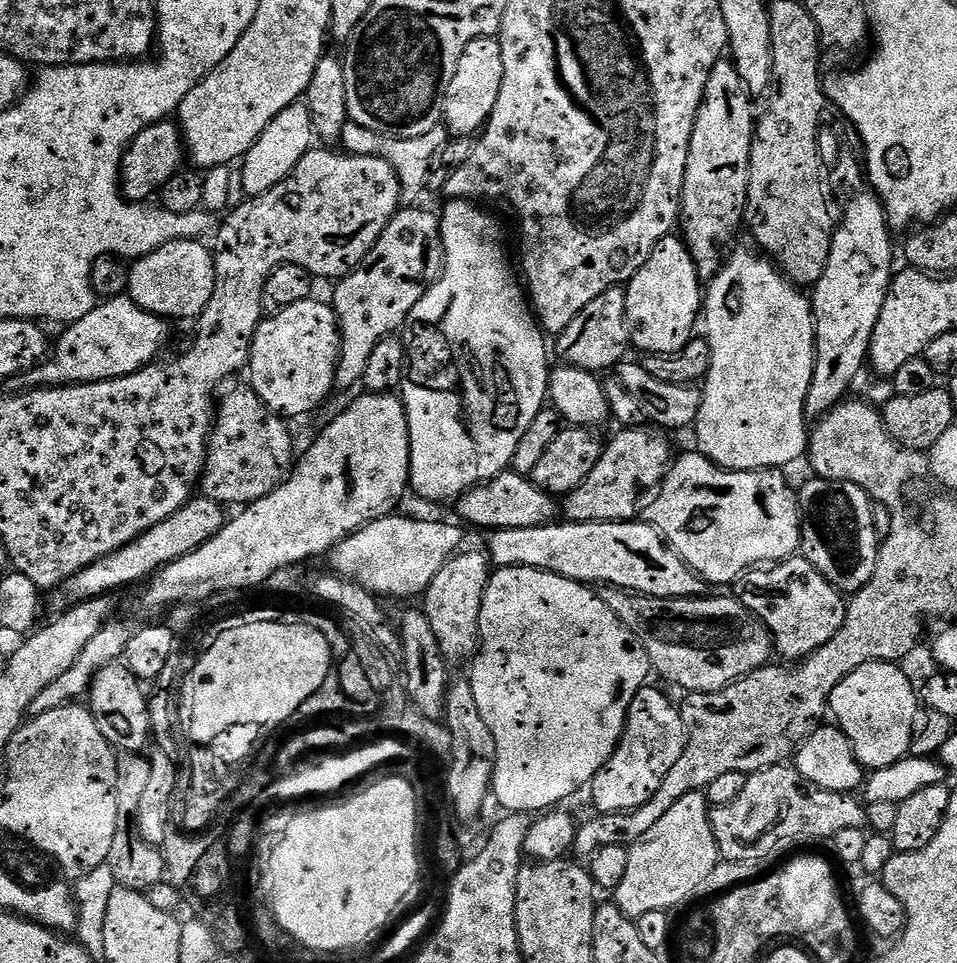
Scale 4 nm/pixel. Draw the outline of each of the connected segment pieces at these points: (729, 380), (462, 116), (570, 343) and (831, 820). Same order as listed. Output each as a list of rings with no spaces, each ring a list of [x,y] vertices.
[[[736,252],[732,257],[723,261],[720,273],[707,285],[706,299],[702,304],[702,324],[708,327],[706,339],[708,350],[712,353],[712,364],[708,368],[708,374],[702,381],[702,395],[700,397],[700,409],[696,415],[694,431],[699,451],[703,452],[709,460],[712,460],[720,468],[728,468],[731,472],[762,472],[765,470],[784,470],[787,464],[795,460],[803,461],[808,450],[810,439],[810,424],[806,419],[804,407],[806,406],[806,394],[810,390],[810,382],[816,365],[816,317],[812,311],[812,301],[804,296],[797,285],[789,282],[784,273],[771,259],[752,252]]]
[[[480,36],[471,40],[462,50],[462,58],[458,58],[458,70],[454,70],[454,78],[450,86],[446,86],[446,94],[442,101],[444,119],[449,137],[475,137],[484,131],[484,126],[494,114],[494,105],[498,103],[498,94],[502,94],[502,46],[499,39],[491,36]]]
[[[623,287],[606,290],[606,294],[598,294],[566,330],[558,333],[554,340],[554,352],[561,356],[563,363],[569,368],[581,368],[587,372],[604,374],[607,368],[615,369],[630,352],[628,327],[626,326],[626,298]]]
[[[775,764],[772,768],[763,768],[760,772],[751,773],[746,782],[746,787],[742,789],[742,794],[738,794],[738,798],[734,798],[734,802],[711,809],[714,838],[718,844],[721,857],[725,861],[767,861],[768,855],[779,844],[784,844],[787,840],[824,840],[824,842],[828,842],[831,841],[834,834],[838,834],[838,830],[864,828],[868,822],[864,813],[865,805],[859,799],[856,801],[856,798],[852,794],[831,792],[814,786],[814,782],[802,778],[802,774],[795,766]]]

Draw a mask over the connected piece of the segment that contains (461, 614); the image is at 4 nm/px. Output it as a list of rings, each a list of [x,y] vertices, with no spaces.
[[[457,551],[455,556],[445,562],[422,597],[426,618],[430,618],[430,626],[434,626],[434,638],[438,638],[438,646],[444,659],[449,662],[471,661],[480,647],[482,598],[490,575],[490,557],[487,551],[464,551]]]

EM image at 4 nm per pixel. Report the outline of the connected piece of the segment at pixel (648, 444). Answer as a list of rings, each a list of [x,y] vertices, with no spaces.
[[[647,427],[625,428],[617,431],[618,434],[611,441],[605,443],[604,453],[600,455],[598,466],[590,470],[586,482],[582,486],[569,492],[562,500],[562,516],[565,521],[573,524],[618,524],[621,522],[632,522],[641,515],[642,506],[647,505],[653,499],[655,493],[659,492],[660,485],[668,474],[668,469],[674,460],[674,451],[663,440],[661,433],[656,430],[647,432]]]

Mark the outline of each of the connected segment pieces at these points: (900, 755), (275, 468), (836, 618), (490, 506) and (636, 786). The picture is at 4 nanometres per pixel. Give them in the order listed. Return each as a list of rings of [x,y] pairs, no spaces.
[[[881,660],[858,666],[850,678],[838,682],[834,694],[828,700],[831,715],[836,715],[835,723],[851,742],[861,765],[868,770],[894,766],[894,762],[903,760],[912,751],[912,727],[918,711],[918,692],[915,687],[912,689],[911,678],[900,668],[903,667],[899,663],[887,664]]]
[[[251,387],[236,388],[233,392],[225,391],[222,399],[219,401],[216,409],[216,418],[212,425],[212,435],[208,437],[208,457],[204,460],[204,474],[200,478],[199,487],[202,489],[203,495],[208,496],[214,502],[218,502],[221,506],[229,506],[228,504],[240,504],[236,506],[247,506],[253,504],[255,500],[266,498],[266,494],[274,491],[283,480],[288,479],[289,472],[294,467],[294,455],[292,456],[292,432],[287,428],[285,417],[277,416],[275,412],[266,407],[258,398],[258,394],[253,392]]]
[[[803,558],[757,566],[745,572],[734,585],[734,596],[768,627],[775,651],[779,655],[781,652],[788,662],[804,660],[826,646],[846,622],[848,606],[845,597]]]
[[[515,470],[502,472],[484,484],[478,484],[455,501],[456,512],[465,525],[473,524],[476,528],[529,528],[553,523],[558,512],[558,504],[553,497],[533,484],[526,476],[519,476]]]
[[[653,686],[641,688],[640,693],[634,698],[634,702],[628,707],[628,717],[624,719],[624,731],[620,733],[620,743],[612,752],[612,756],[604,763],[604,768],[598,770],[596,777],[592,779],[590,793],[592,792],[592,804],[597,813],[602,812],[632,812],[650,802],[654,794],[658,794],[658,786],[666,782],[666,774],[674,770],[678,758],[682,758],[684,749],[684,727],[680,717],[680,709],[664,692],[659,692]]]

